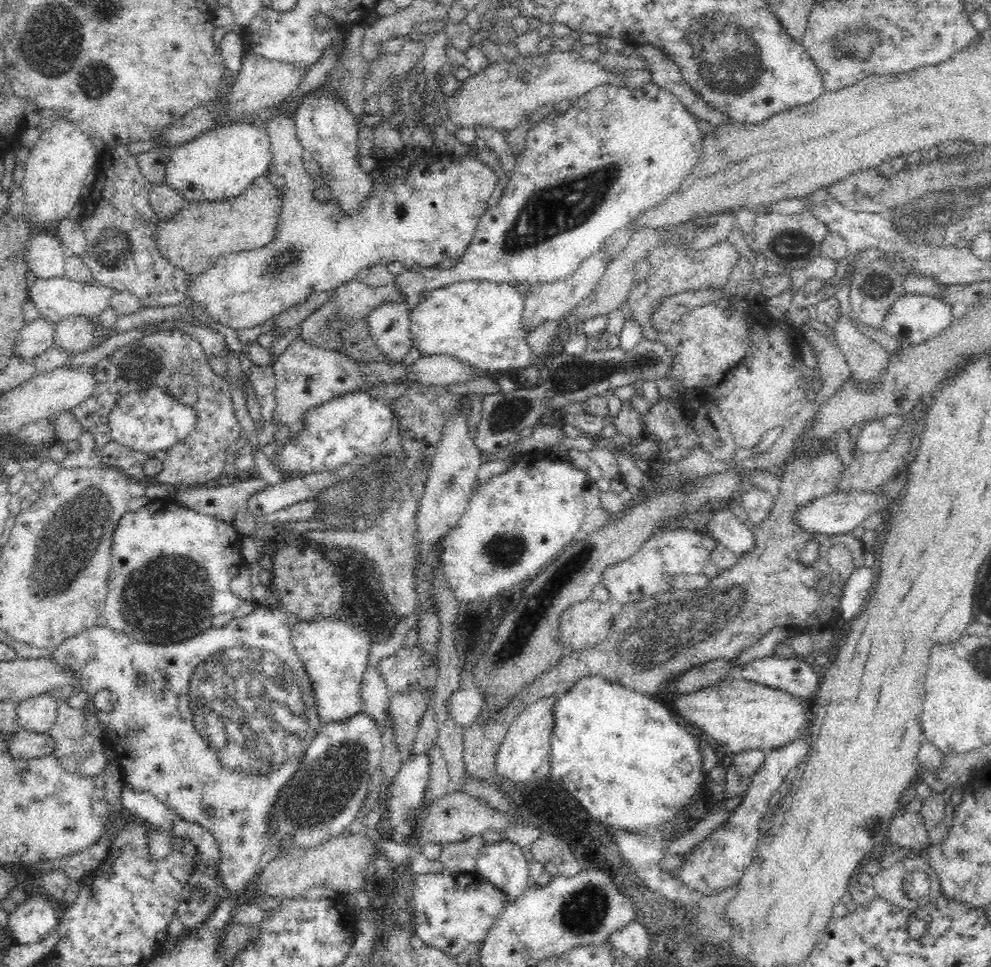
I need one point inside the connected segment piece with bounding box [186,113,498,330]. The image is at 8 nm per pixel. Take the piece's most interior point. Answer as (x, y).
(429, 215)

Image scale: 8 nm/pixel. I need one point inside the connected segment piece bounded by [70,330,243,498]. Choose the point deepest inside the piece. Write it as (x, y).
(174, 360)

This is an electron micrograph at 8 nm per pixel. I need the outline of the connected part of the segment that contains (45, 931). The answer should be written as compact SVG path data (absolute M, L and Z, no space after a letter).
M36 895L26 899L9 914L14 944L26 945L44 940L56 930L60 920L56 904L48 898Z

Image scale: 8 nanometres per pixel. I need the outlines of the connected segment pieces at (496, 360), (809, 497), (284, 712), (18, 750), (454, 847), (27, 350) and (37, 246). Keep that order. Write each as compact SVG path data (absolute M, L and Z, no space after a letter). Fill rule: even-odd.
M453 282L428 292L410 313L411 337L422 355L454 355L480 373L498 375L534 364L523 324L524 299L511 284Z
M826 444L817 453L804 455L790 460L785 471L780 476L780 494L775 498L770 514L762 521L761 525L751 527L754 533L755 543L752 550L742 554L736 565L726 570L721 570L718 575L703 588L694 592L684 592L679 589L672 589L663 593L655 594L650 598L629 602L622 606L617 615L613 615L612 628L608 638L605 638L598 645L590 648L564 654L557 665L552 666L544 674L536 677L534 681L528 683L524 688L512 698L512 702L500 710L498 714L485 723L475 722L472 726L465 727L464 737L464 765L466 765L466 775L476 777L482 781L492 780L496 776L496 752L501 742L516 717L524 712L530 704L538 699L550 697L552 695L562 695L566 690L574 686L584 676L601 676L610 682L615 682L620 686L626 686L636 692L653 696L654 694L668 694L670 692L670 702L675 702L678 697L678 689L672 685L672 680L686 672L692 670L704 662L724 659L732 661L744 650L756 644L762 636L766 636L772 628L788 628L788 626L812 627L833 627L841 616L841 598L843 595L844 583L840 580L838 572L832 569L826 561L828 550L834 545L844 545L849 547L854 558L862 557L862 540L856 539L851 533L838 535L825 535L816 532L808 532L798 526L792 515L816 498L821 498L830 493L838 491L838 482L841 472L845 470L840 456L837 454L837 444ZM813 540L819 544L819 557L814 564L802 564L799 557L806 544ZM827 576L831 581L829 591L816 592L816 582L818 578Z
M275 602L265 605L256 604L250 614L244 617L234 617L225 626L207 628L195 637L187 638L179 643L165 645L135 641L127 634L116 632L108 625L94 625L76 634L76 636L67 638L57 649L51 652L51 660L58 666L74 670L73 674L79 682L78 688L87 694L86 707L89 713L97 715L102 729L106 728L106 732L108 732L108 738L110 738L110 742L114 746L114 752L118 757L123 782L134 790L142 790L153 794L162 804L180 814L185 821L198 823L206 830L210 829L214 838L218 841L218 845L220 845L220 855L222 855L220 864L218 864L218 880L225 884L230 896L234 896L236 892L245 889L249 884L248 882L255 876L260 856L272 840L271 834L269 834L269 818L271 817L272 805L275 804L280 791L292 780L304 758L308 745L316 736L318 727L324 723L316 711L317 705L311 687L311 680L302 661L298 658L297 652L294 650L286 611ZM100 690L111 690L116 692L116 696L118 696L116 708L108 714L100 712L94 707L94 696Z
M19 728L6 738L5 750L14 758L30 760L53 754L54 741L49 733L36 734Z
M482 835L446 843L441 846L439 859L452 873L472 873L477 868L476 857L484 845L486 841Z
M37 318L25 324L15 338L13 354L17 354L22 360L33 362L40 352L54 345L55 324L44 319Z
M53 231L33 233L26 246L26 261L36 278L65 276L67 250Z

